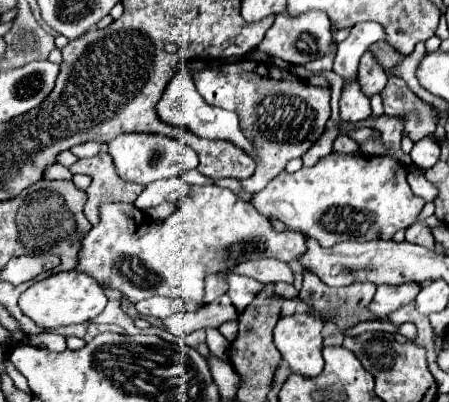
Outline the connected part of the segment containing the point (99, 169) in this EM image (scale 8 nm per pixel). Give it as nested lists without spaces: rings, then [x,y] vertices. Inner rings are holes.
[[[100,151],[90,159],[78,159],[72,167],[72,173],[86,173],[92,177],[92,185],[86,189],[88,199],[84,213],[92,225],[100,221],[100,205],[104,203],[134,203],[142,191],[142,185],[124,183],[112,167],[112,157],[108,151]]]

